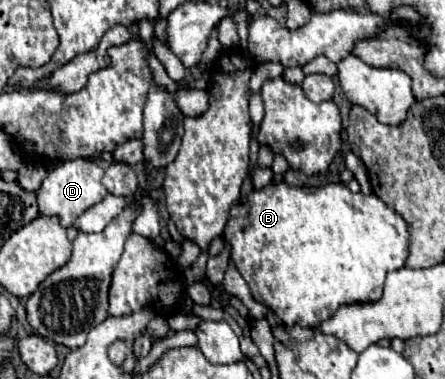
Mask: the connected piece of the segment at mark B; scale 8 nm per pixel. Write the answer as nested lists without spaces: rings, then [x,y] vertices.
[[[284,182],[268,184],[258,192],[250,192],[246,204],[234,204],[222,236],[232,244],[232,260],[250,284],[254,298],[270,306],[284,324],[300,324],[304,328],[320,326],[342,304],[370,304],[380,300],[386,274],[404,268],[410,250],[410,230],[402,214],[388,208],[378,196],[354,194],[344,184],[318,188],[292,188]]]

